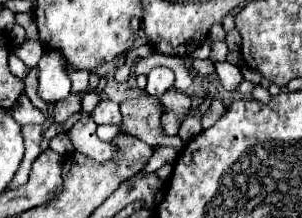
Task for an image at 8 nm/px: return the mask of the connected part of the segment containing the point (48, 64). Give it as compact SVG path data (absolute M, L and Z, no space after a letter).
M47 50L39 62L37 96L51 106L65 100L71 92L71 82L65 74L65 68L67 64L57 50Z

